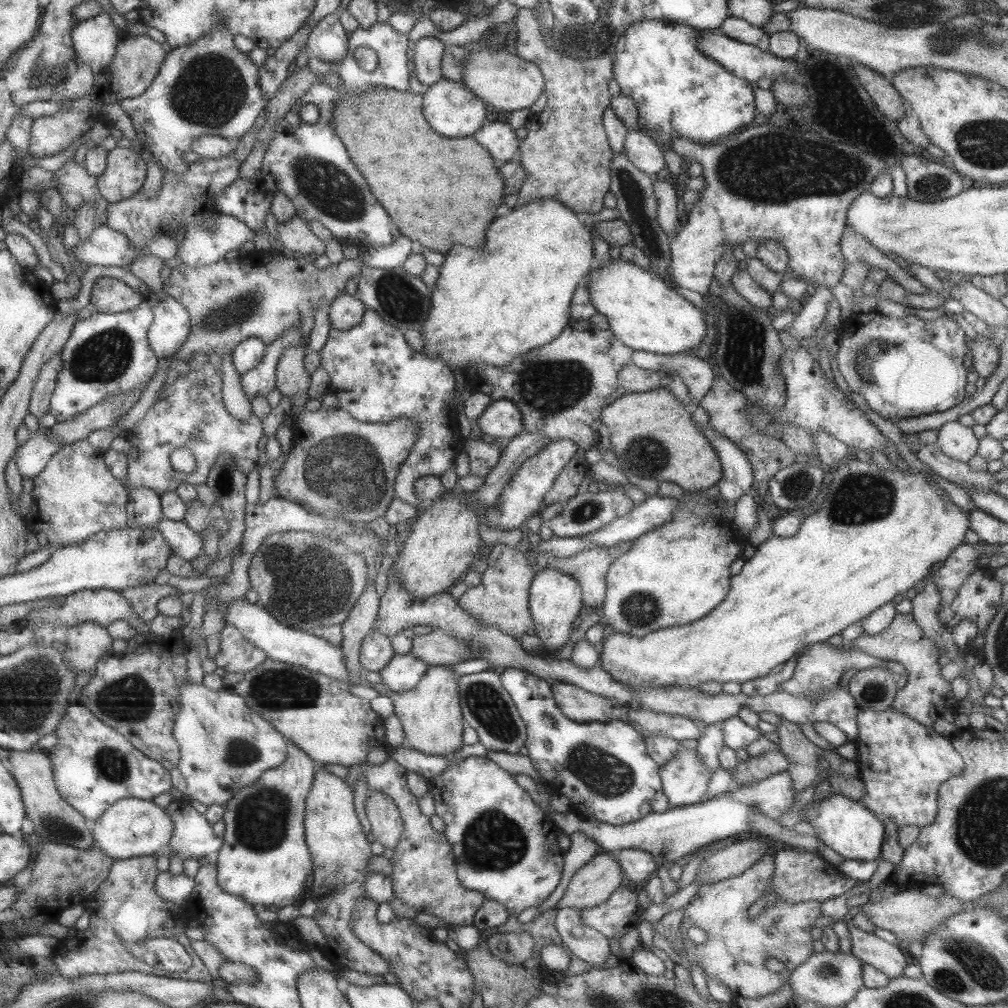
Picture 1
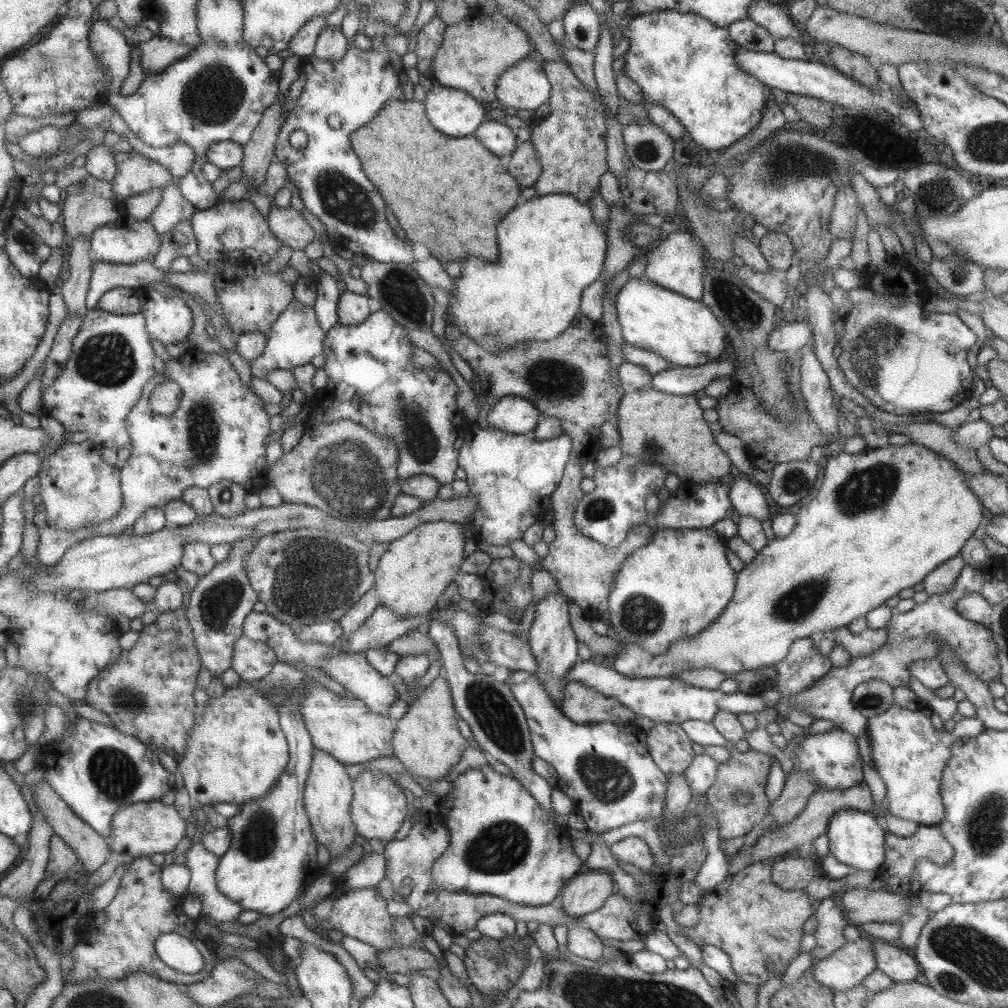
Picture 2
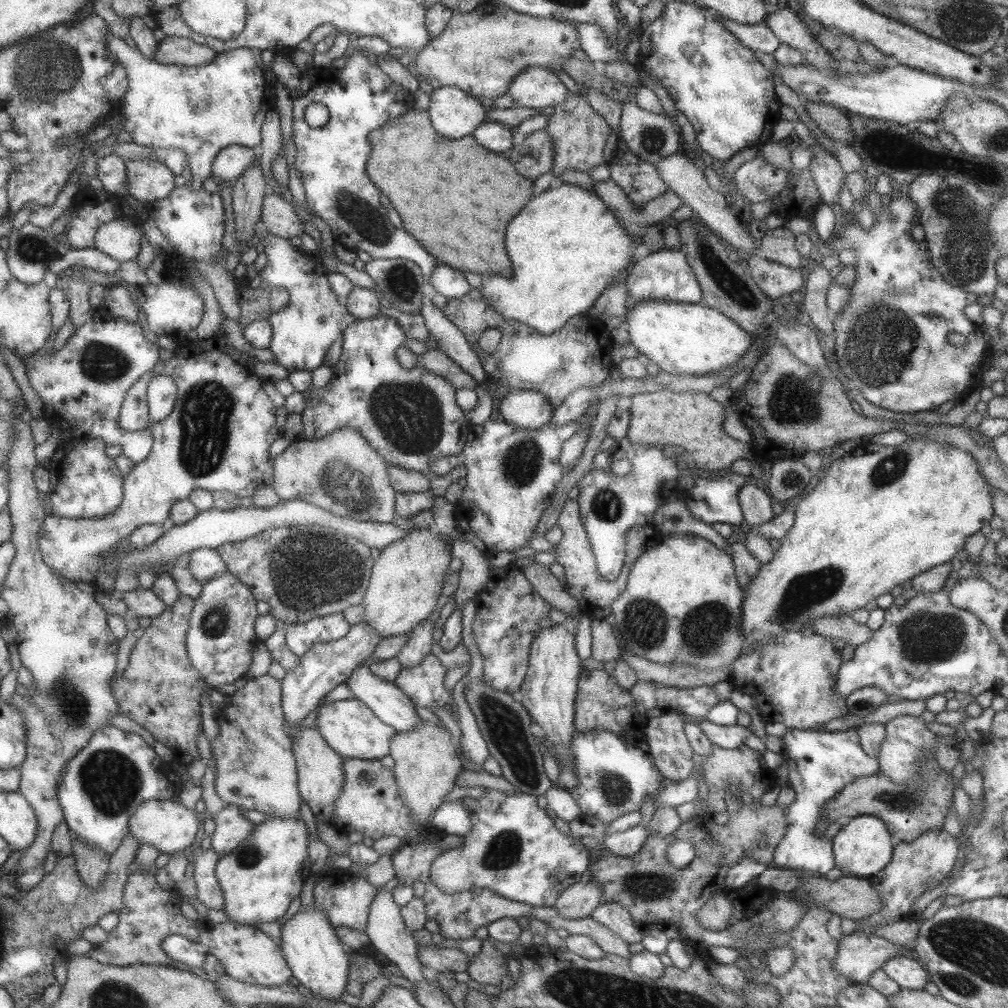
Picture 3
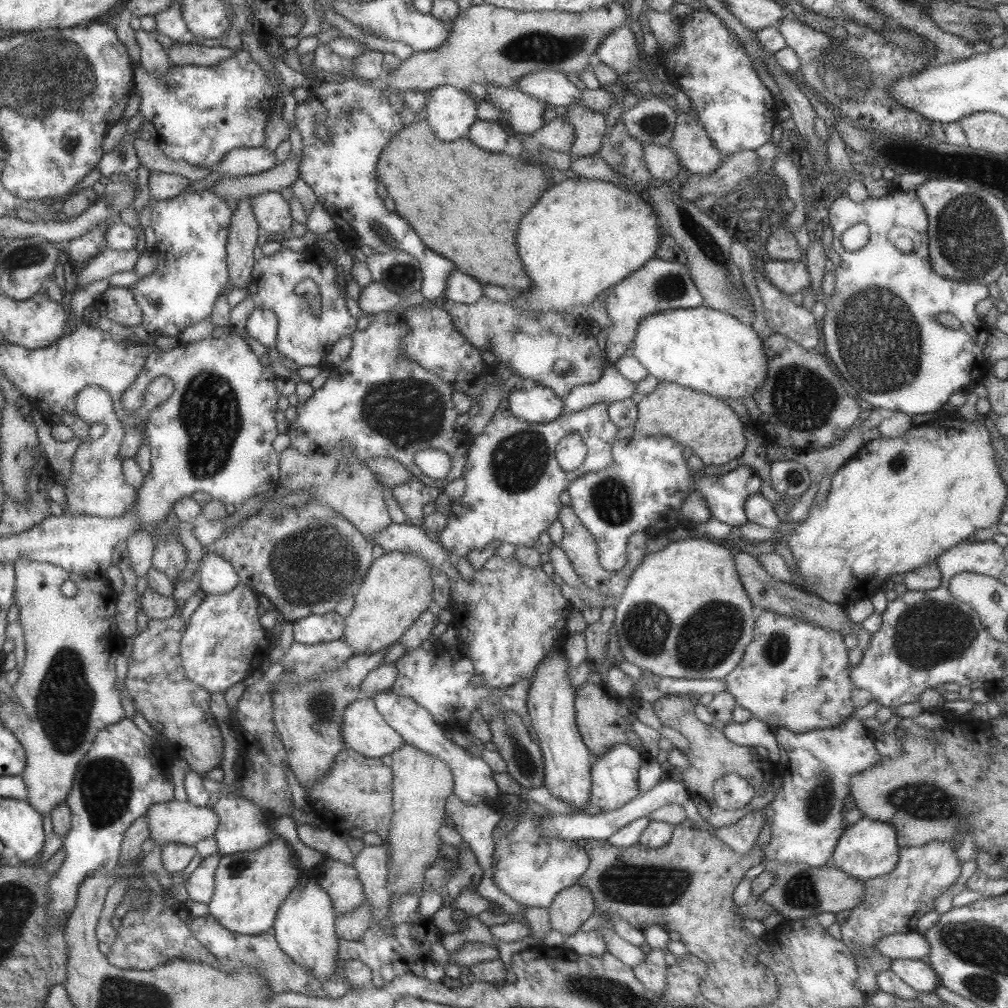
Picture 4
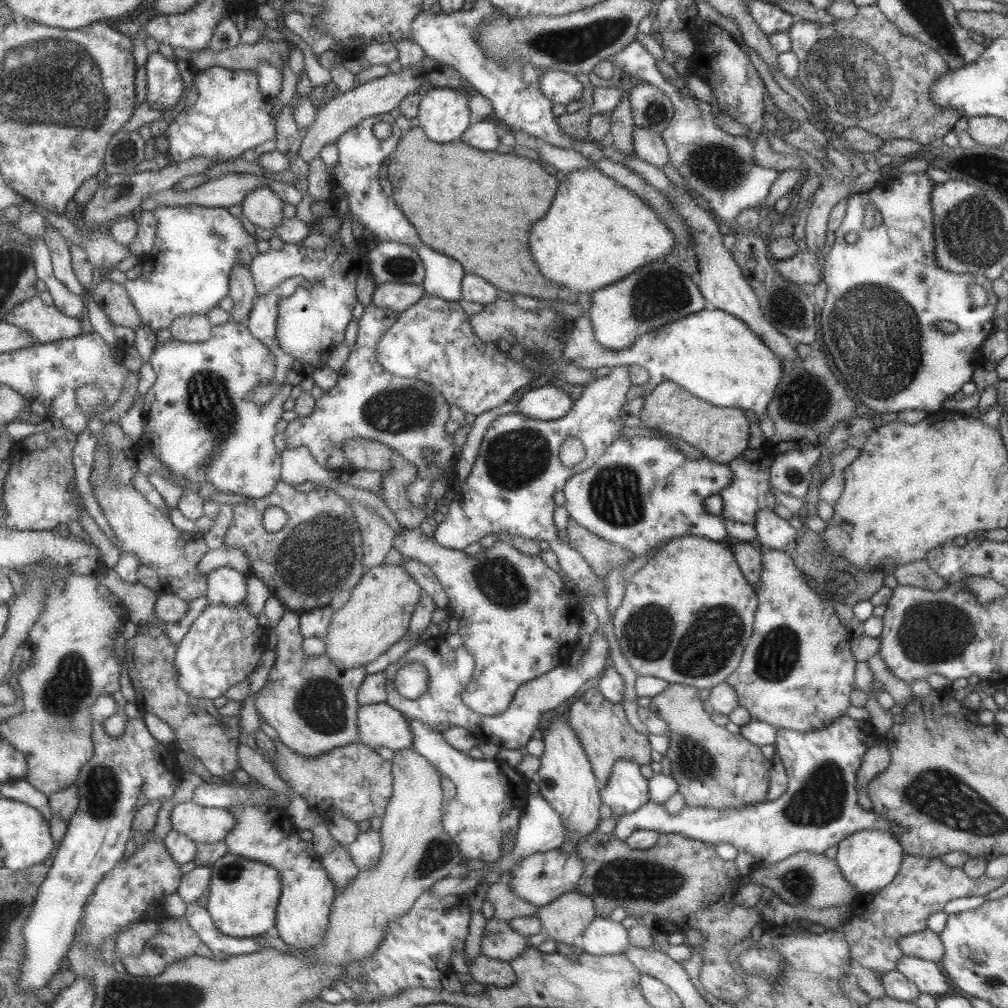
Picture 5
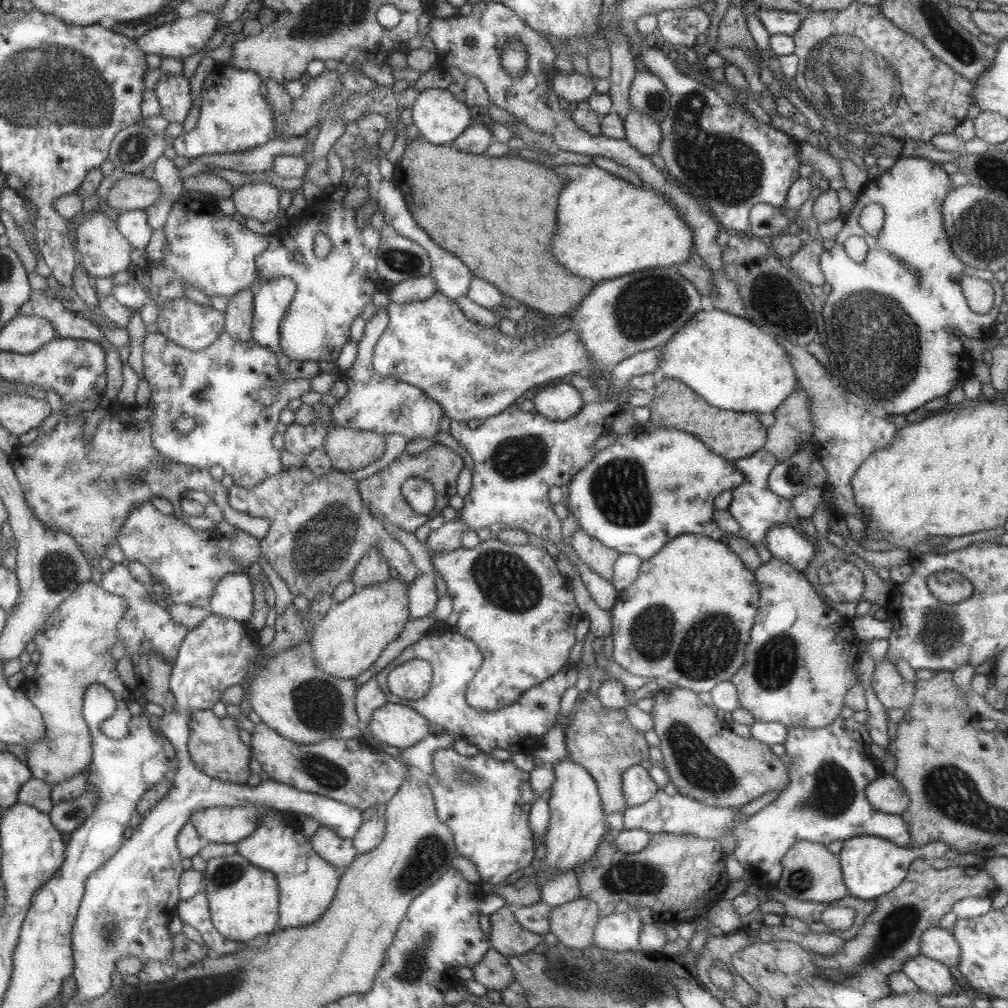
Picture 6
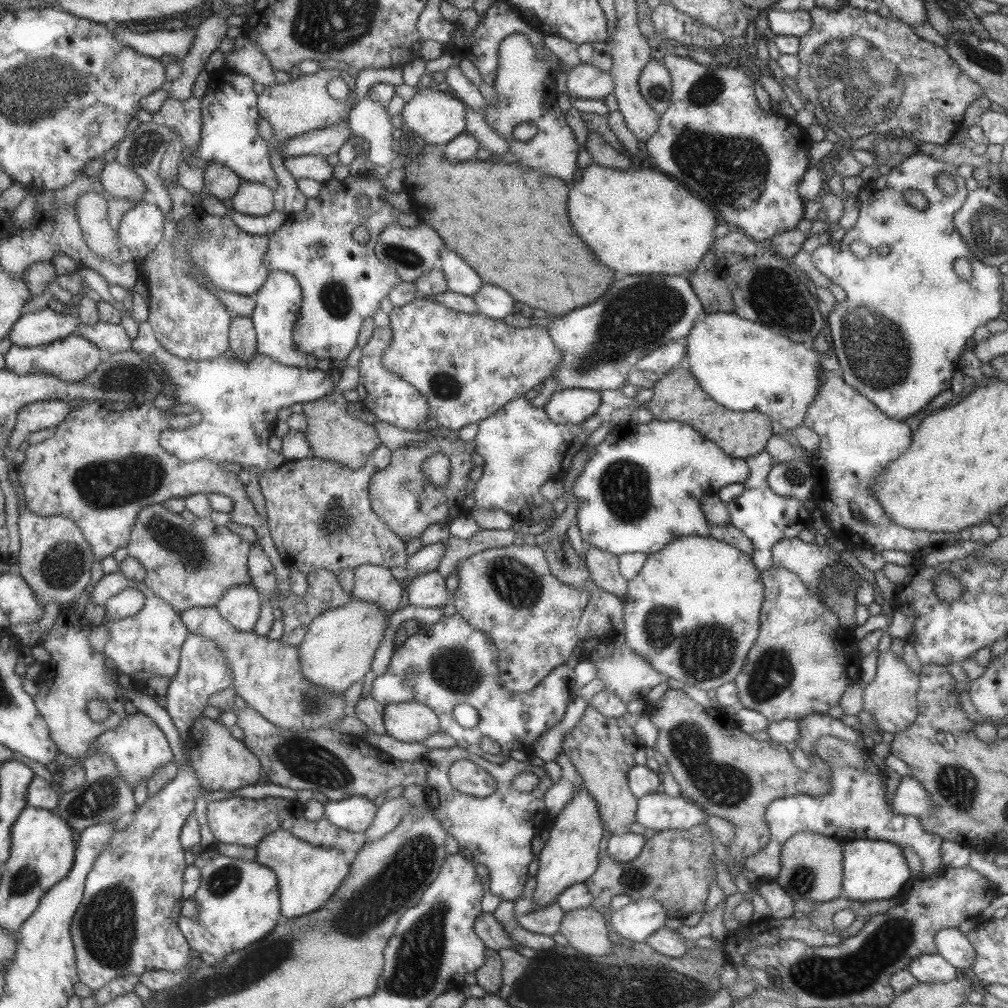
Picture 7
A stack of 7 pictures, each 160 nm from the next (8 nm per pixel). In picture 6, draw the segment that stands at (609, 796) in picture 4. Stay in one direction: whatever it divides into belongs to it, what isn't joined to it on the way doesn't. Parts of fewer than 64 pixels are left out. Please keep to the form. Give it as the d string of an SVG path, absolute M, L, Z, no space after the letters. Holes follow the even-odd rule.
M639 764L630 766L621 775L622 795L625 806L639 806L658 791L657 785L649 778L648 770Z

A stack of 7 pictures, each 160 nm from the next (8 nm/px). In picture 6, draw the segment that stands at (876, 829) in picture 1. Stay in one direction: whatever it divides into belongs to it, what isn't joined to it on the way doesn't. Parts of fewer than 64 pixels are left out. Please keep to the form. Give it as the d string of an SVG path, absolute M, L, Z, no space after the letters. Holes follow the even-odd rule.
M859 835L842 841L842 847L837 855L847 895L860 900L874 900L897 888L904 880L909 865L916 858L929 861L939 857L948 858L951 860L951 867L973 867L975 864L983 866L983 862L985 862L985 860L974 854L957 852L944 842L927 842L927 844L920 847L902 847L893 844L889 839L885 840L873 835Z

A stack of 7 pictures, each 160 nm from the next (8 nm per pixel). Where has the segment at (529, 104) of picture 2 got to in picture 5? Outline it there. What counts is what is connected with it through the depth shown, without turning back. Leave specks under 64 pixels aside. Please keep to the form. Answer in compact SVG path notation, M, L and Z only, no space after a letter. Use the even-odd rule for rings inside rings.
M549 69L539 78L539 89L552 103L568 105L582 98L582 86L574 75Z

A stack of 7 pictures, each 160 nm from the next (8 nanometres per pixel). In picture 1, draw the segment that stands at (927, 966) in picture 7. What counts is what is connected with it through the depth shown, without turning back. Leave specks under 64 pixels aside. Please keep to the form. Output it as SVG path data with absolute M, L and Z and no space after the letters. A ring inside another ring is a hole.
M849 916L846 918L846 924L853 956L862 964L874 966L889 978L903 975L903 967L912 962L912 958L904 950L901 950L897 944L881 940L872 932L863 932L855 928Z

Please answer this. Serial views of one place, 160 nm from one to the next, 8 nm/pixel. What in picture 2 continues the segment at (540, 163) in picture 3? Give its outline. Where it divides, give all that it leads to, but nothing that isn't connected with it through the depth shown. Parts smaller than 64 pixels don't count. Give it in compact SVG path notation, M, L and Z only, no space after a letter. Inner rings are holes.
M529 140L511 153L505 170L513 176L521 188L532 186L538 179L541 165L537 162L535 149Z

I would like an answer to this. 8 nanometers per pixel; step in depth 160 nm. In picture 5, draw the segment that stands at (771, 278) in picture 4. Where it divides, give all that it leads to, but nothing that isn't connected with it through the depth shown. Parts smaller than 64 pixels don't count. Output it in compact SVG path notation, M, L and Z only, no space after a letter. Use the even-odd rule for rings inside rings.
M802 246L791 258L775 260L774 269L785 280L797 285L805 283L814 285L820 280L815 255Z

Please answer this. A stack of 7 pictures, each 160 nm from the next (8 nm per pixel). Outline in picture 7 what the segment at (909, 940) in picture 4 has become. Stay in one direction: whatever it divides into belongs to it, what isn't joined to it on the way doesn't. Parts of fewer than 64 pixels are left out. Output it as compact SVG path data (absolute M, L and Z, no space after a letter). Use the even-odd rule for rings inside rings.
M957 928L939 930L933 940L937 955L961 972L967 970L977 958L971 943Z

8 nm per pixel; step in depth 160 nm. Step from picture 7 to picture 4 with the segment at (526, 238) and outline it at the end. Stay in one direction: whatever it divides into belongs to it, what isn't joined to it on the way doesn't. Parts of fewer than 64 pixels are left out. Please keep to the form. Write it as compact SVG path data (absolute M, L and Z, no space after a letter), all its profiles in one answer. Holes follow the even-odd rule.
M423 119L414 120L391 136L379 153L375 174L377 182L387 188L391 200L395 202L397 214L407 220L407 224L419 234L421 242L429 250L453 260L459 272L469 274L481 284L496 284L525 291L531 281L517 258L515 230L519 218L541 196L541 192L549 188L545 188L546 179L539 166L543 168L539 164L523 164L505 154L485 152L471 144L466 137L455 142L441 142L432 133L426 119Z

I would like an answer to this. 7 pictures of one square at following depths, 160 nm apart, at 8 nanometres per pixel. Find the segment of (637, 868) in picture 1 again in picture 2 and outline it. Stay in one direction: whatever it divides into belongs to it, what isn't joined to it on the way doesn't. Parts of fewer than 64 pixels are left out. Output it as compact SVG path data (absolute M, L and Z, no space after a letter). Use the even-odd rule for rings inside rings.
M628 836L608 848L613 858L633 864L643 872L647 872L654 865L654 857L642 838Z

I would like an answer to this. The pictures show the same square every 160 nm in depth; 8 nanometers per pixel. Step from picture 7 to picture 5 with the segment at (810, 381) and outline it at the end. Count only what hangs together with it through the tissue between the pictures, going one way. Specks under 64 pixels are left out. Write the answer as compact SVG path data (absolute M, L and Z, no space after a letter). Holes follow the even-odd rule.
M423 295L419 300L397 314L394 323L384 332L375 347L377 362L391 374L419 380L433 385L449 406L461 408L463 413L479 416L489 409L503 405L507 398L531 380L531 374L519 362L501 352L495 342L481 342L471 330L468 316L457 301L443 300L436 296ZM706 306L699 312L650 330L636 338L628 347L612 353L608 353L595 340L591 319L584 314L573 320L561 358L564 363L573 363L586 369L600 366L643 367L649 373L649 380L641 385L645 395L656 384L671 381L712 406L751 410L757 416L766 445L771 443L775 426L767 417L767 404L781 378L780 358L742 320L728 312Z

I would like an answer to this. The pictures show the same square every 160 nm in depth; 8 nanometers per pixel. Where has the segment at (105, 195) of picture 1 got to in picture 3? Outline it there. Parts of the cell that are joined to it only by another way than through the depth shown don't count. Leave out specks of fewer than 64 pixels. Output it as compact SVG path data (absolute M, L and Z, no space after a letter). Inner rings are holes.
M153 158L126 159L124 169L128 194L137 201L147 204L165 198L173 188L174 174Z

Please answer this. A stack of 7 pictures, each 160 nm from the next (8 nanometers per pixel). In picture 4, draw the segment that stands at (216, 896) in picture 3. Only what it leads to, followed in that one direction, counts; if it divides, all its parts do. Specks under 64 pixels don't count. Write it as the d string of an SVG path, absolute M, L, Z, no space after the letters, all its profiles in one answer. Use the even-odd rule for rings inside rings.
M217 852L201 858L198 866L188 874L187 880L184 881L188 902L207 905L211 901L214 892L214 872L221 857L222 855Z

